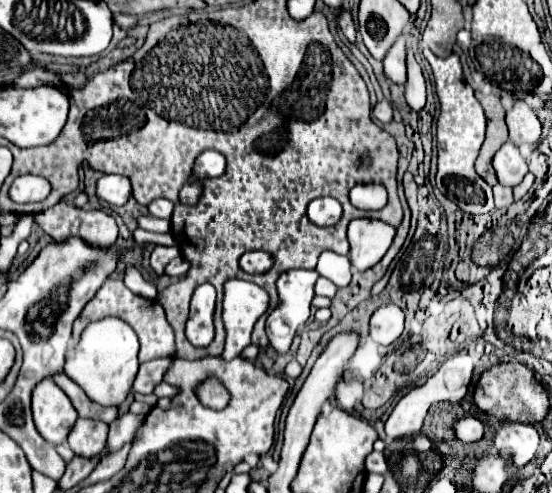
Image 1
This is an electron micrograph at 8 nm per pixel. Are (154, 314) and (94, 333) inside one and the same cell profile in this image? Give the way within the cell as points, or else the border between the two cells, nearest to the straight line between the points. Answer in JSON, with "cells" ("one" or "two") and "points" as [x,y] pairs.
{"cells":"two","points":[[78,341],[81,332],[90,323],[109,316],[120,318],[128,323],[138,336],[139,362],[141,364]]}

